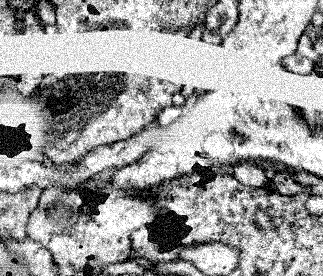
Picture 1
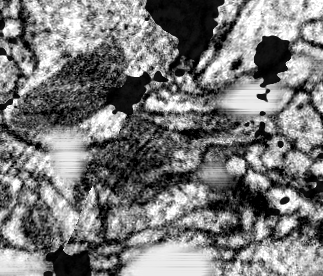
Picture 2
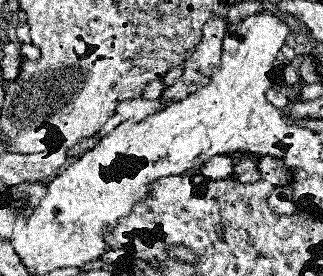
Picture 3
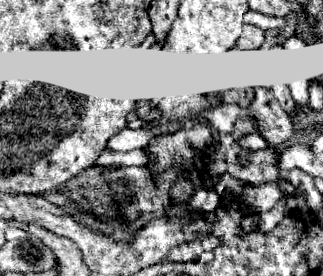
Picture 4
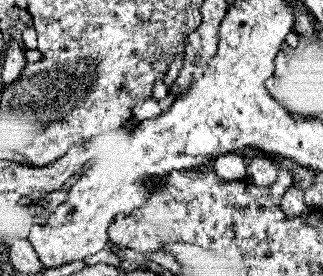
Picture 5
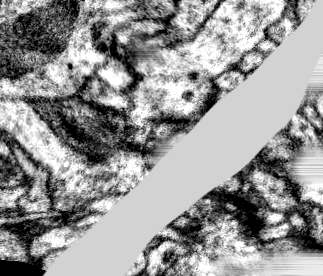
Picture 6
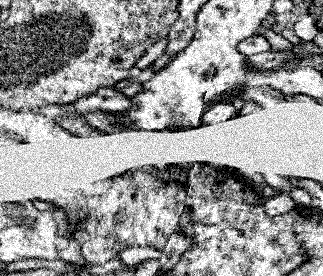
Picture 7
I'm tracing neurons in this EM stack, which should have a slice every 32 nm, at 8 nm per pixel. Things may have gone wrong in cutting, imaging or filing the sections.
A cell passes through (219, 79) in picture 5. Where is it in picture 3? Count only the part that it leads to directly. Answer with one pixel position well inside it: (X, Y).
(233, 113)

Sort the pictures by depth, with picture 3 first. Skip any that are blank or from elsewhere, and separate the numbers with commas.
3, 5, 1, 7, 6, 4, 2

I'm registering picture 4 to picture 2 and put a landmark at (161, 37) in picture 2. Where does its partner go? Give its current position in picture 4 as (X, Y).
(116, 8)

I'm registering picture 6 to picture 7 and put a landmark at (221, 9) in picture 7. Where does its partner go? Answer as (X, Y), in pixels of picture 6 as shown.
(227, 22)

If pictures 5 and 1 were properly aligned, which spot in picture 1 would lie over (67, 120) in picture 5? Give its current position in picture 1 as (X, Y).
(88, 125)

